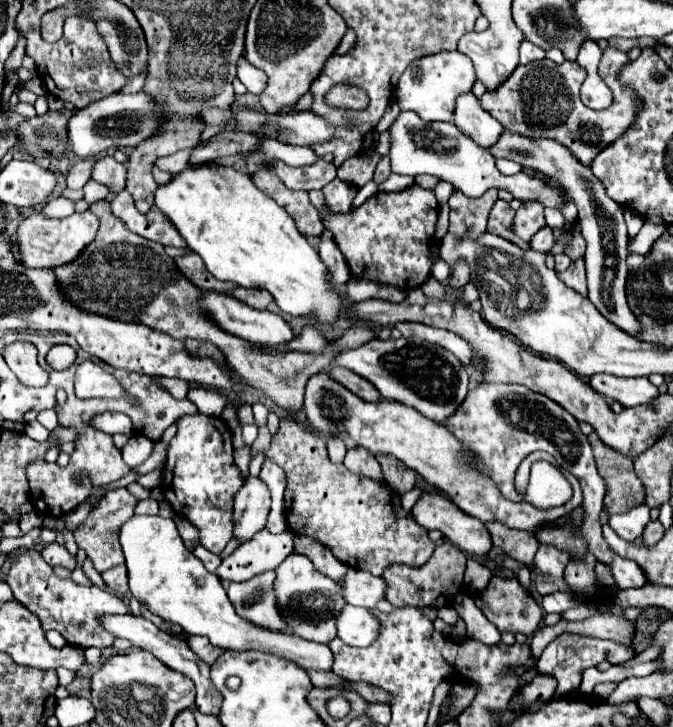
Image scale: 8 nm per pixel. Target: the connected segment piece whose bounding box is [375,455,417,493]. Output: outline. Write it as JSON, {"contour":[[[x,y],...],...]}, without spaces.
{"contour":[[[375,455],[377,461],[381,463],[381,469],[385,471],[385,481],[389,485],[393,485],[395,491],[399,493],[407,493],[415,487],[415,479],[417,473],[413,473],[411,469],[407,469],[401,461],[397,461],[395,457],[389,455]]]}

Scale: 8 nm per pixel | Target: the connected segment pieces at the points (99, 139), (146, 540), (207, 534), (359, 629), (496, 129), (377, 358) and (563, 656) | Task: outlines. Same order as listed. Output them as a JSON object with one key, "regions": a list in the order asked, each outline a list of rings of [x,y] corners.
{"regions":[[[[143,91],[133,93],[133,95],[121,95],[121,93],[107,95],[101,101],[87,105],[85,109],[77,111],[71,117],[69,139],[71,139],[73,153],[79,159],[87,159],[87,157],[99,157],[101,151],[135,147],[147,137],[151,137],[153,133],[157,133],[159,119],[161,119],[159,107]]],[[[131,517],[119,531],[119,543],[129,571],[131,595],[149,607],[151,613],[169,623],[181,625],[187,635],[205,635],[213,645],[227,649],[257,649],[289,659],[305,669],[329,671],[333,653],[327,645],[301,639],[293,633],[273,633],[241,619],[217,575],[209,573],[205,565],[183,545],[173,519],[163,517]]],[[[185,415],[179,419],[177,435],[167,453],[161,491],[175,513],[183,515],[199,531],[199,543],[211,553],[221,553],[233,537],[233,495],[245,483],[233,463],[231,431],[225,421],[207,415]]],[[[345,605],[337,615],[337,637],[353,647],[367,647],[375,641],[379,631],[379,621],[369,613],[369,609]]],[[[465,93],[457,99],[455,125],[483,149],[493,147],[503,133],[501,123],[481,109],[479,99],[473,93]]],[[[373,339],[367,345],[361,345],[357,349],[343,351],[333,365],[347,367],[373,383],[383,399],[405,403],[407,407],[417,409],[427,419],[435,421],[437,425],[445,425],[447,419],[457,411],[457,407],[467,397],[467,385],[469,375],[461,361],[449,353],[447,349],[433,345],[425,339]]],[[[563,633],[563,635],[559,635],[555,641],[551,641],[545,647],[543,655],[537,661],[537,669],[539,671],[547,671],[553,677],[557,677],[559,685],[557,685],[557,691],[553,695],[553,699],[557,699],[557,697],[569,695],[573,689],[579,689],[579,685],[581,685],[581,671],[585,667],[595,667],[601,661],[609,661],[611,665],[623,665],[623,663],[631,661],[633,657],[635,657],[635,651],[629,645],[621,645],[621,643],[615,643],[615,641],[593,639],[593,637],[587,637],[587,641],[581,641],[581,635]]]]}

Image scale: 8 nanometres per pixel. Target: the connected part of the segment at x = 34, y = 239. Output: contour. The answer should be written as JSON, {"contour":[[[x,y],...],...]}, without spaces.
{"contour":[[[91,211],[85,213],[73,213],[63,219],[51,219],[41,213],[29,215],[25,221],[19,223],[17,237],[19,237],[19,247],[23,255],[23,265],[27,267],[59,267],[65,265],[67,261],[77,259],[85,245],[89,245],[99,229],[99,221]]]}

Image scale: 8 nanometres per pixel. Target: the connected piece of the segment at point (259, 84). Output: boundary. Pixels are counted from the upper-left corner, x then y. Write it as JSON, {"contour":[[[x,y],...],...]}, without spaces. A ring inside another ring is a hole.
{"contour":[[[241,59],[241,61],[239,61],[237,77],[239,77],[241,83],[247,87],[247,91],[249,91],[249,93],[255,93],[255,95],[263,93],[265,85],[267,85],[267,77],[265,77],[265,73],[263,73],[261,69],[253,67],[247,59]]]}

